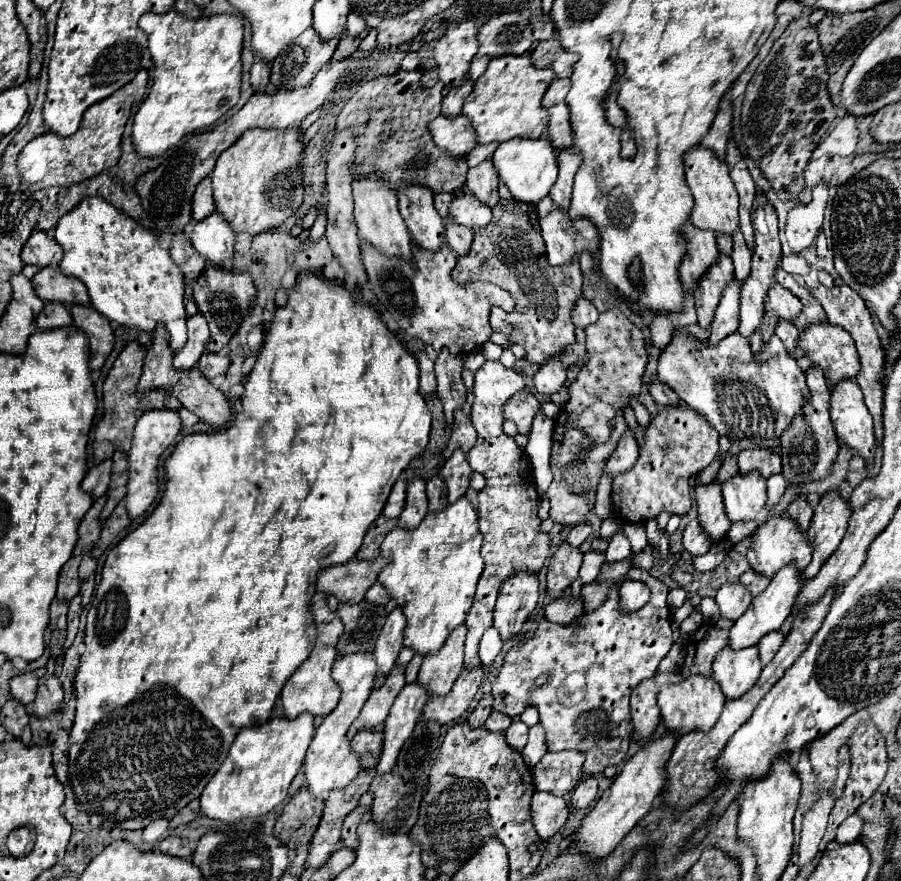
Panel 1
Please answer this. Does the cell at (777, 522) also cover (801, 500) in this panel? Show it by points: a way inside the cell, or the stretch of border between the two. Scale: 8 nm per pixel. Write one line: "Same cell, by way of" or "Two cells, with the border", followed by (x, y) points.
Two cells, with the border (787, 512), (799, 525), (800, 531), (807, 533)

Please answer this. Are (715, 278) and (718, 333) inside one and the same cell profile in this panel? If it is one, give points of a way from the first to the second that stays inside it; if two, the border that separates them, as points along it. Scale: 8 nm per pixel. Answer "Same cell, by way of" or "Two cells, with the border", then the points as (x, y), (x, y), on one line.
Two cells, with the border (710, 330), (716, 312), (716, 307), (718, 307), (719, 305), (720, 297), (722, 296), (724, 289), (727, 289), (728, 285), (731, 285), (735, 278)

